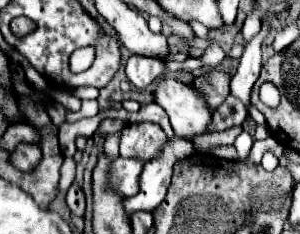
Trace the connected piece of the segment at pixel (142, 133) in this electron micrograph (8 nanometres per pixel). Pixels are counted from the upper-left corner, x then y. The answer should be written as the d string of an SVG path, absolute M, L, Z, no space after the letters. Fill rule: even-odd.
M141 122L141 124L127 124L121 130L121 158L137 158L143 164L161 156L167 136L159 124Z

